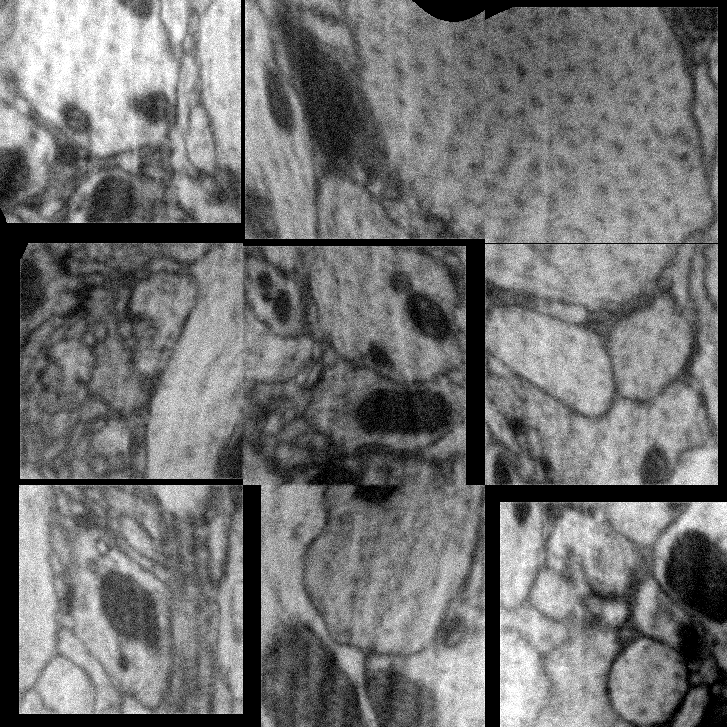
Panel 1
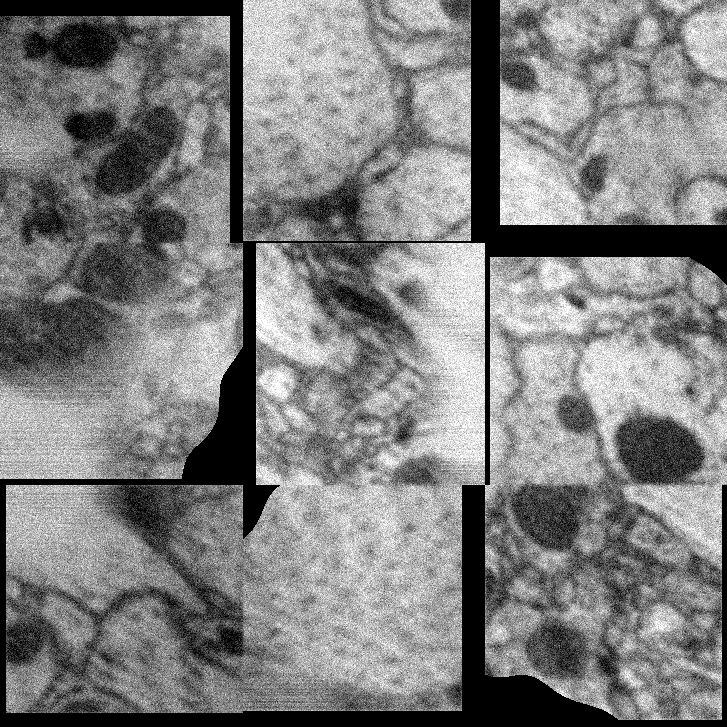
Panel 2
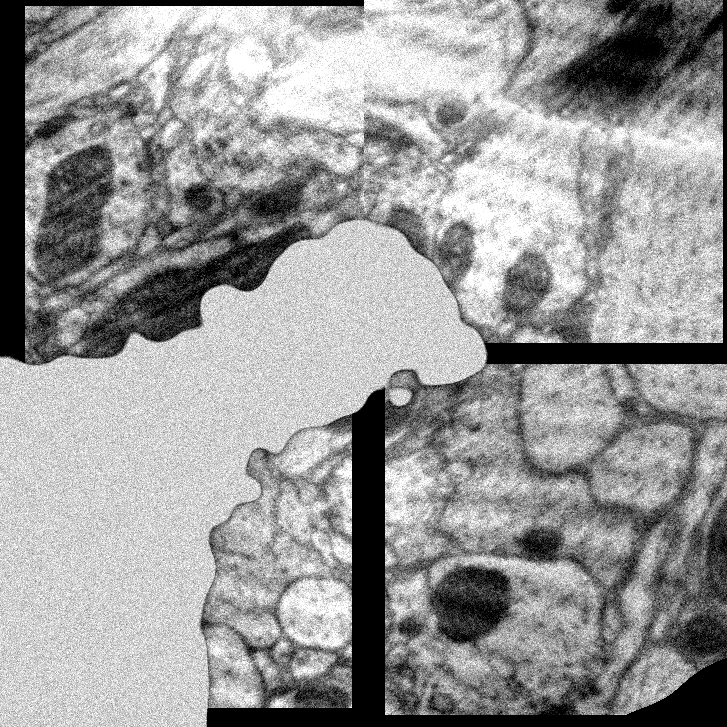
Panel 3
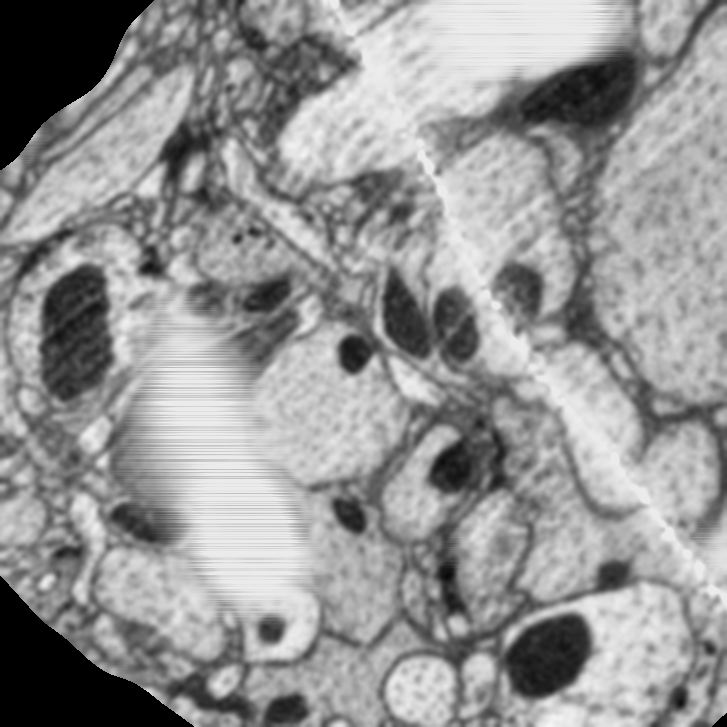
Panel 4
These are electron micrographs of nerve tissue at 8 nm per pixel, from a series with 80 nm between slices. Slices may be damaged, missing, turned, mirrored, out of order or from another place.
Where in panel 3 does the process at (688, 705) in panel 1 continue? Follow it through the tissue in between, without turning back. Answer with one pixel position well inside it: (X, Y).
(306, 664)

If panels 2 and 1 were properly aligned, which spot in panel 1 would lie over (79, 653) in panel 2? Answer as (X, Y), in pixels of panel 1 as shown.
(186, 159)

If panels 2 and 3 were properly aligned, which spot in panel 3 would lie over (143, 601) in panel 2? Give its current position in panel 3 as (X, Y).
(508, 50)

